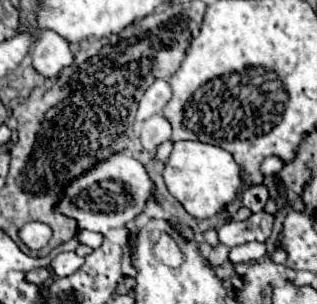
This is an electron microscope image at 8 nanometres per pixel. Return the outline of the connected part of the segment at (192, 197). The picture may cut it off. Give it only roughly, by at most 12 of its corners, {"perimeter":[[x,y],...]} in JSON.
{"perimeter":[[174,142],[164,182],[202,220],[242,186],[232,154]]}

